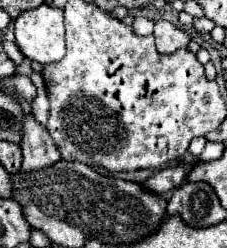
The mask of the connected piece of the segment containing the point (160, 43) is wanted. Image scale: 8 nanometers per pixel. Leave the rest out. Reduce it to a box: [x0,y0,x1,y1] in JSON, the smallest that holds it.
[154,19,190,53]

